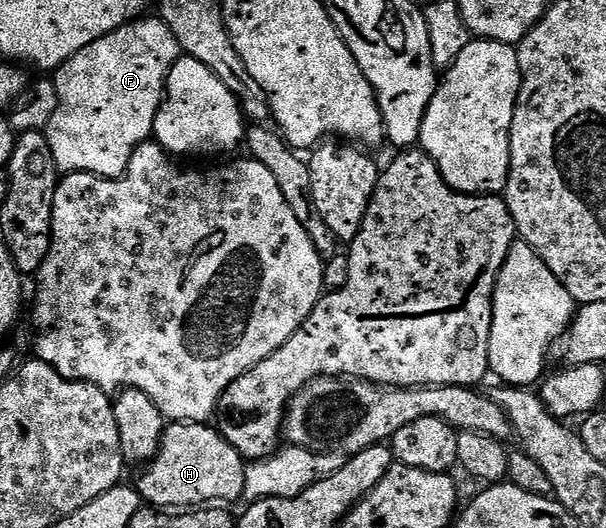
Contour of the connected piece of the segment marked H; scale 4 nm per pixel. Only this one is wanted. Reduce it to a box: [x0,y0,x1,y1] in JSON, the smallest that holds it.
[136,423,247,511]

